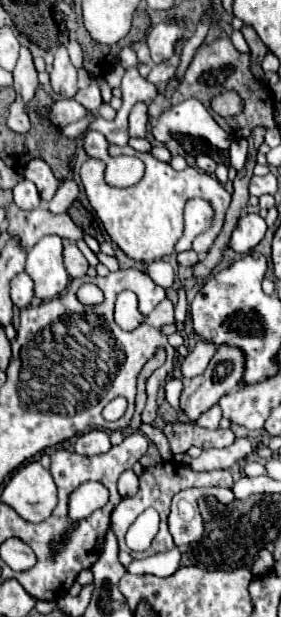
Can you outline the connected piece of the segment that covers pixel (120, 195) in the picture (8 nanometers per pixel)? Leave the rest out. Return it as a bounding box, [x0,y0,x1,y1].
[79,145,231,261]

